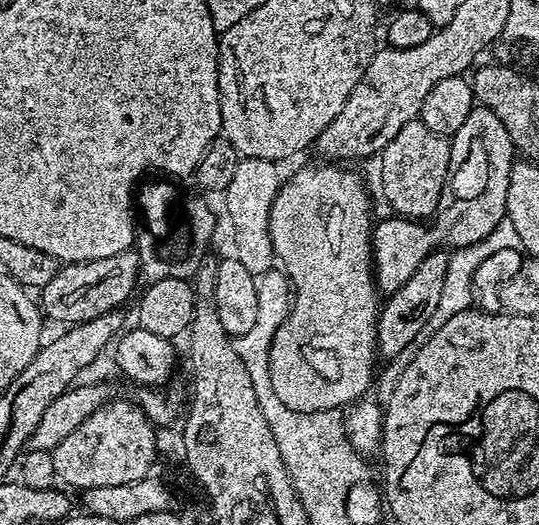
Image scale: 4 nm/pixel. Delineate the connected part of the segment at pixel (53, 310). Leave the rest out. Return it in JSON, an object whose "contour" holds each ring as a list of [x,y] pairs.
{"contour":[[[131,248],[116,252],[116,256],[104,256],[104,260],[63,265],[56,272],[56,276],[52,276],[52,280],[48,280],[48,284],[42,287],[40,309],[49,321],[51,318],[54,322],[81,324],[104,316],[109,310],[122,308],[130,297],[135,297],[139,286],[138,252],[137,249]]]}

